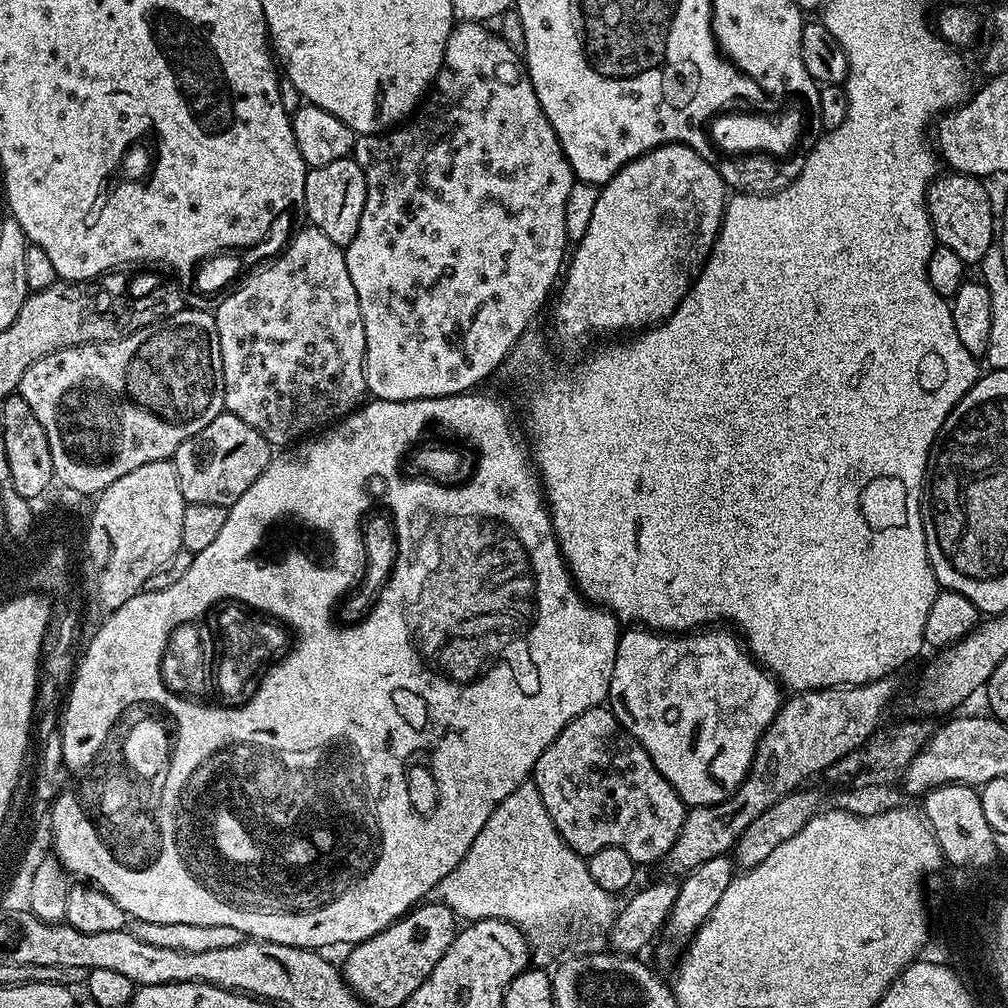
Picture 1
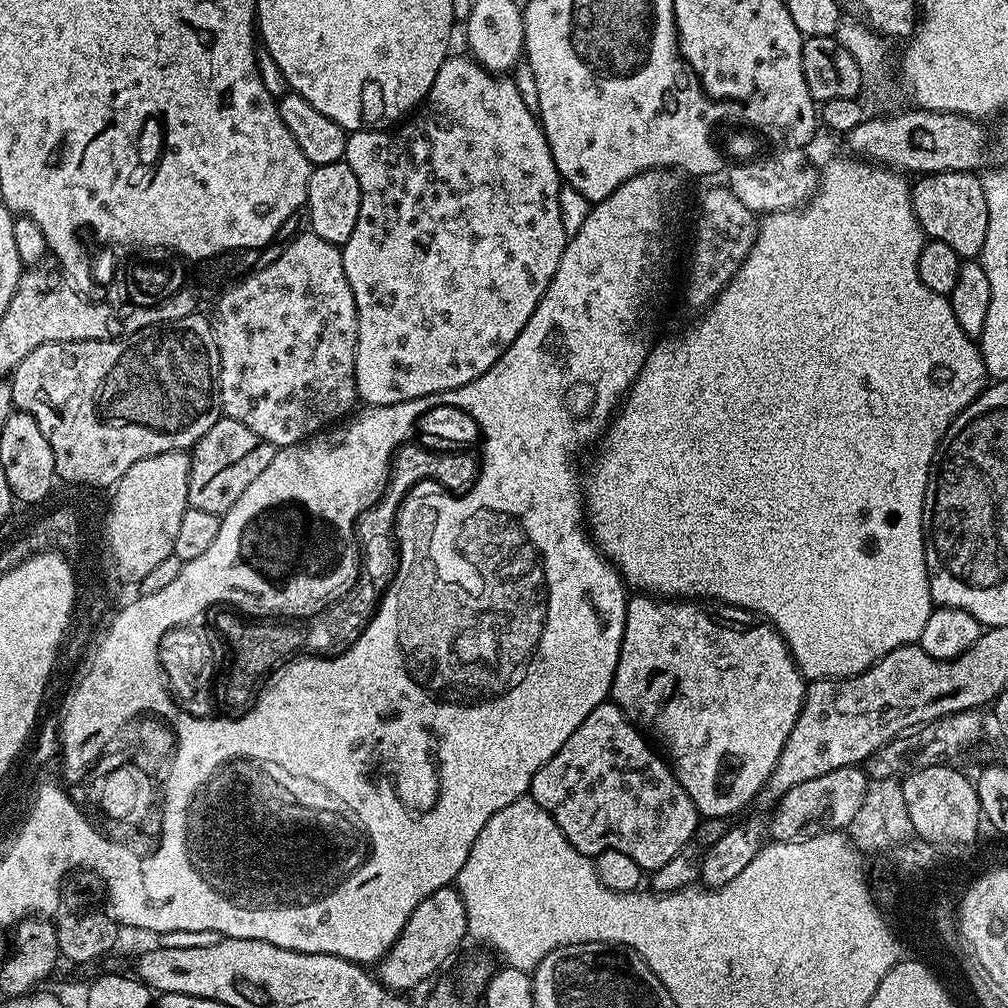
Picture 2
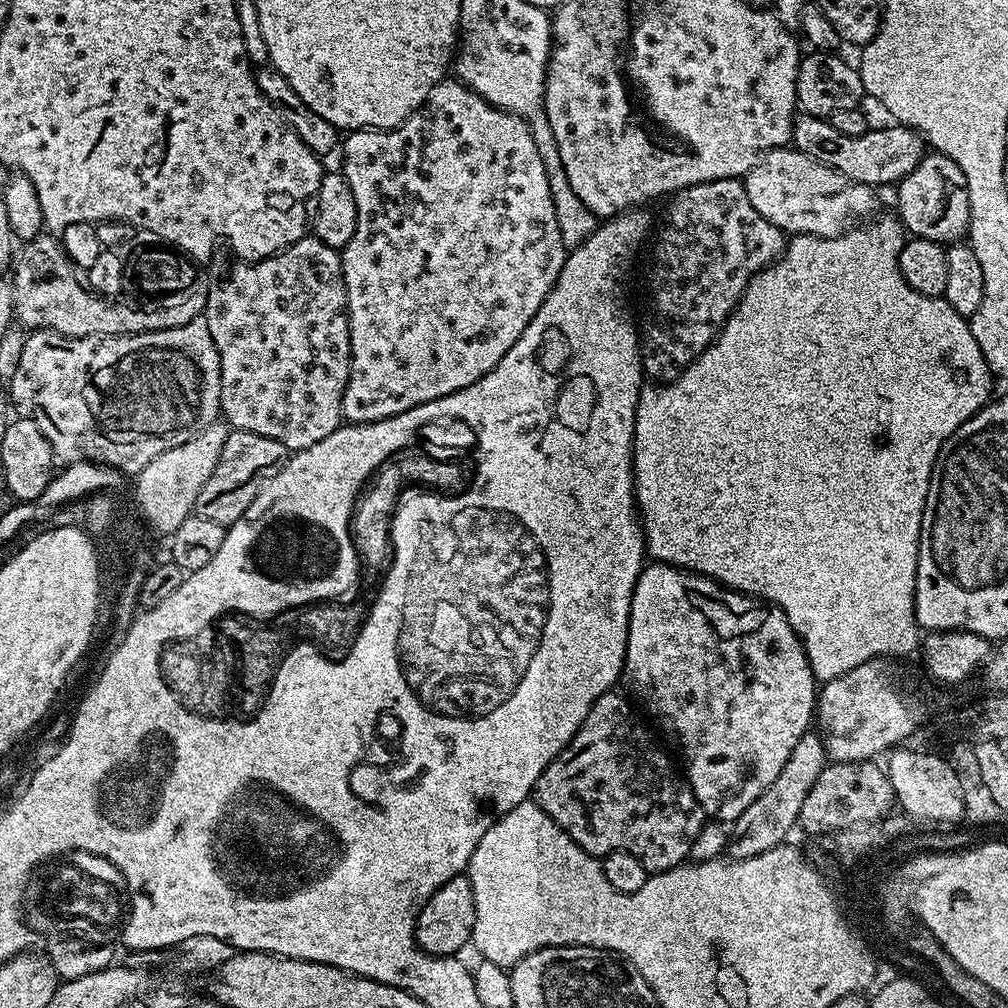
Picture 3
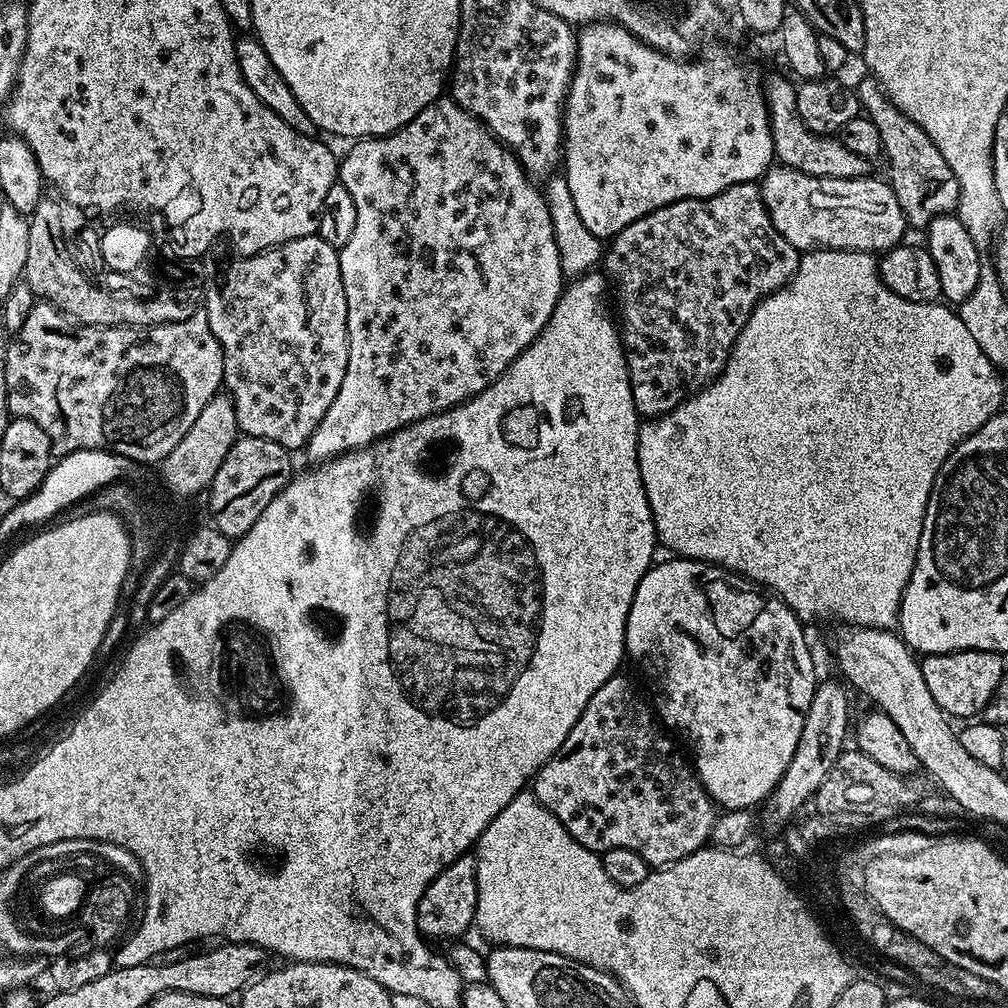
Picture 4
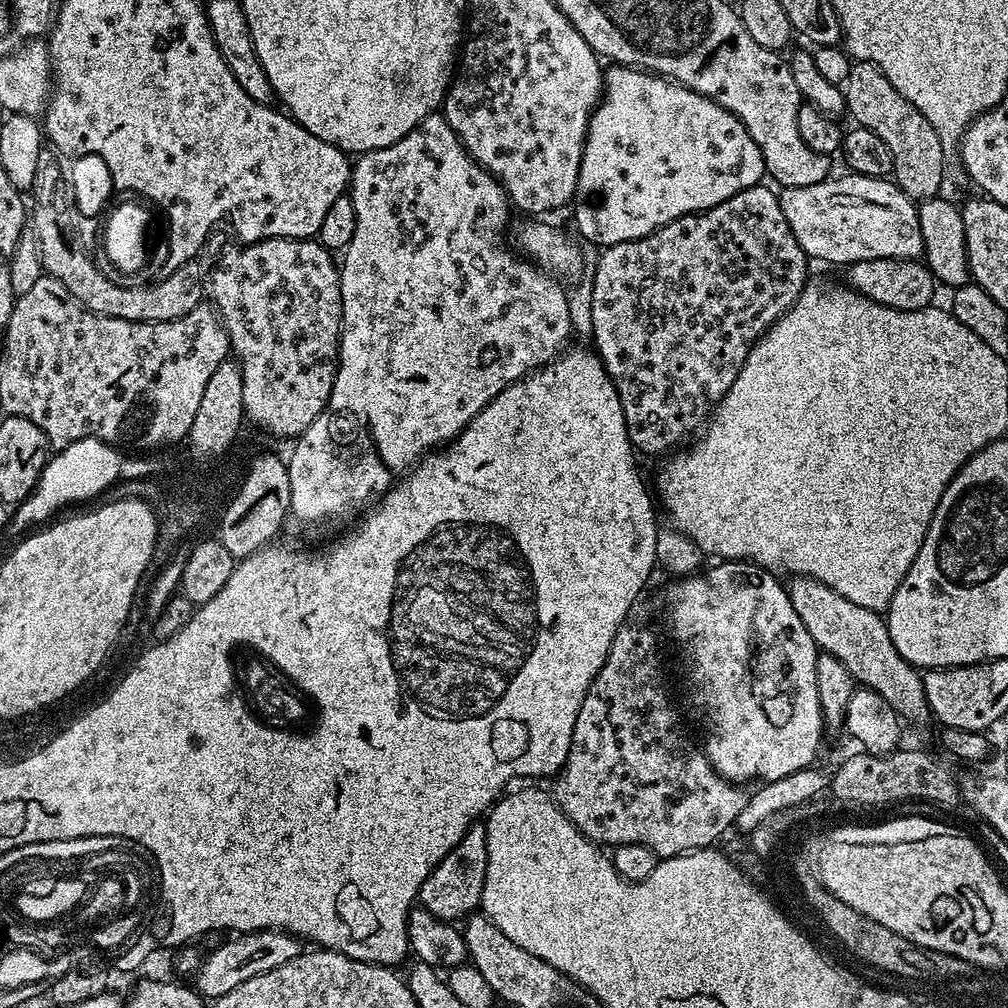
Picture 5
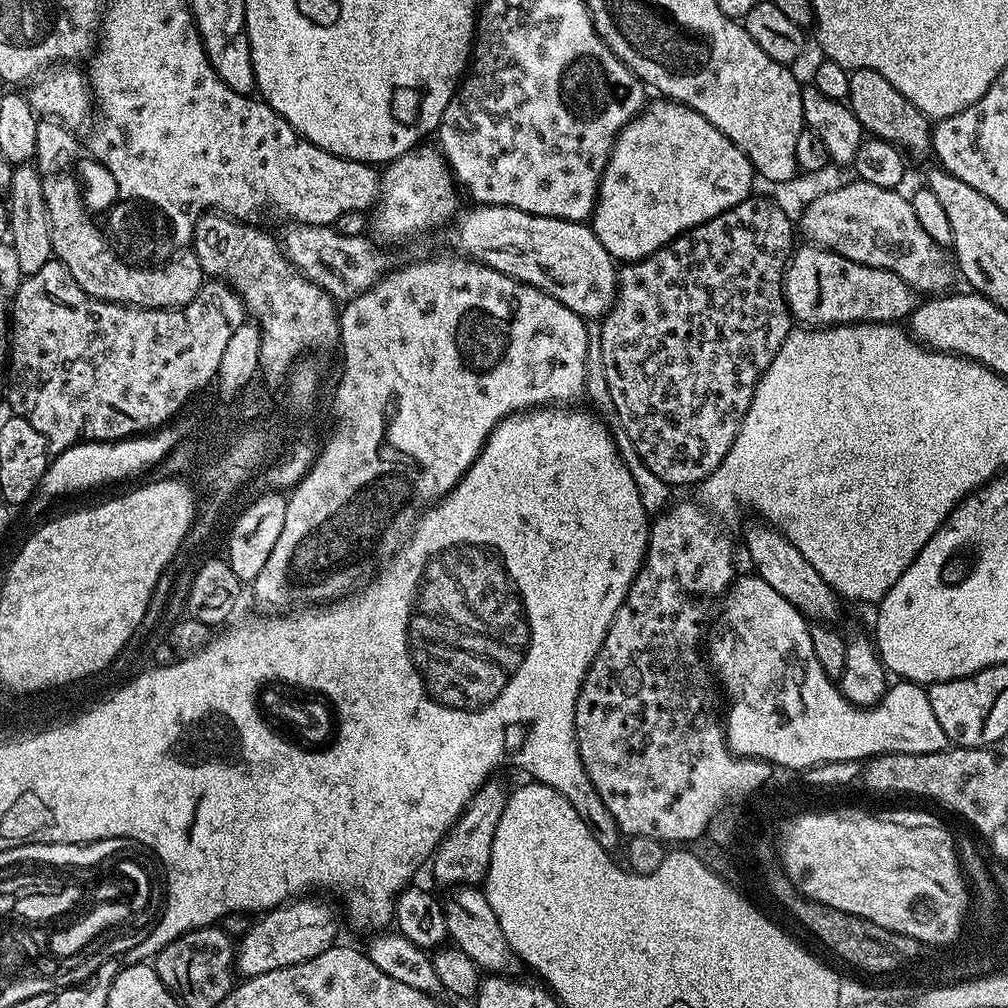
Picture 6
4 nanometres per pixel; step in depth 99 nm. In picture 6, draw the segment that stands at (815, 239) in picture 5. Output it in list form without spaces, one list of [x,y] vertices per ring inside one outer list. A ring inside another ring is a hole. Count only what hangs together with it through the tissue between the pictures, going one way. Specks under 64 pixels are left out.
[[[856,178],[853,184],[844,184],[841,188],[832,188],[821,196],[816,196],[804,208],[800,220],[798,216],[798,228],[805,232],[811,243],[828,248],[832,252],[842,254],[859,264],[885,268],[898,278],[916,289],[920,294],[944,294],[953,287],[952,275],[957,275],[958,269],[954,263],[954,256],[945,245],[934,242],[922,225],[912,209],[912,201],[907,195],[899,196],[901,193],[894,188],[883,188],[882,186],[870,186],[870,182]]]

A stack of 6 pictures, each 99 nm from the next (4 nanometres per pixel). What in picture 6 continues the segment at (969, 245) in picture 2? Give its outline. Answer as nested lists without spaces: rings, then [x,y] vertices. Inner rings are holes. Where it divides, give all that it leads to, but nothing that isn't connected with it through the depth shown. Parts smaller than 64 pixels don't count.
[[[857,68],[851,73],[846,103],[858,118],[865,133],[879,136],[881,140],[895,144],[909,157],[929,155],[932,152],[933,125],[929,116],[922,114],[922,110],[918,110],[918,106],[914,106],[910,98],[898,94],[898,90],[894,90],[894,86],[886,82],[882,74],[878,74],[878,70]]]

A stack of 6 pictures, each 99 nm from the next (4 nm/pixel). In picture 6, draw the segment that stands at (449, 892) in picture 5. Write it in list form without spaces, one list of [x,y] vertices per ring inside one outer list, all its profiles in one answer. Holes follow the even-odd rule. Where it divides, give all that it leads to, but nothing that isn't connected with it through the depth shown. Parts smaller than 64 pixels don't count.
[[[497,778],[488,779],[470,798],[454,826],[440,840],[440,845],[430,857],[432,876],[443,886],[480,886],[488,877],[490,870],[490,850],[494,850],[494,830],[498,830],[498,821],[510,791]]]

